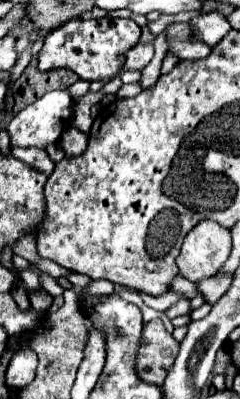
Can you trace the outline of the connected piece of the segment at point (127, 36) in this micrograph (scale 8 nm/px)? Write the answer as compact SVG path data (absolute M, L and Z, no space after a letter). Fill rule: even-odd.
M103 17L103 19L71 19L61 27L53 29L37 53L37 69L71 69L85 81L97 81L103 77L113 77L125 63L127 51L137 45L141 35L139 25L133 19Z

